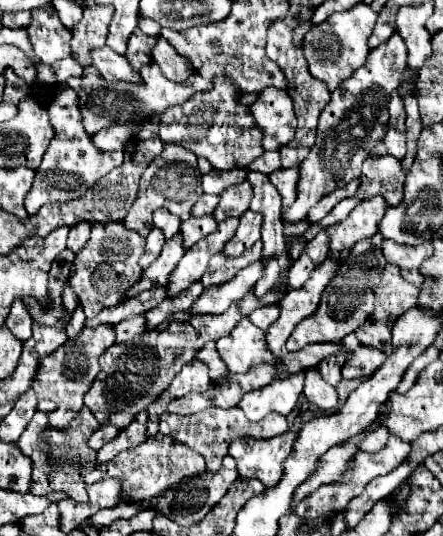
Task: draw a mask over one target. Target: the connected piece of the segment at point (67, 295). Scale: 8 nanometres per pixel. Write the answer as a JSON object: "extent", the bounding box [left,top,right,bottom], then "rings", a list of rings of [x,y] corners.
{"extent":[61,281,79,315],"rings":[[[65,281],[63,285],[63,293],[61,293],[61,299],[63,299],[63,309],[71,315],[77,307],[79,307],[79,301],[77,301],[77,295],[73,293],[73,287],[69,285],[69,281]]]}

